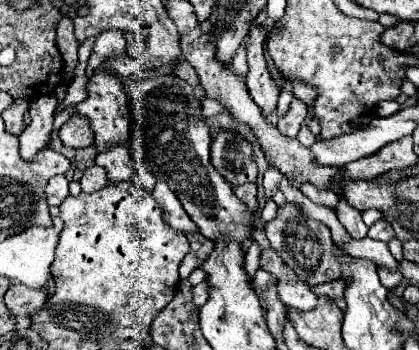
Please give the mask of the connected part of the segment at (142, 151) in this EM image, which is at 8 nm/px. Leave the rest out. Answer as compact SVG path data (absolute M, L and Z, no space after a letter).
M156 76L132 82L132 156L146 166L158 180L164 180L168 188L176 194L188 216L198 224L200 234L212 242L222 238L236 240L244 244L248 238L244 222L254 230L252 210L240 202L232 186L216 174L210 164L210 134L208 126L200 116L200 102L192 96L192 86L180 78Z

